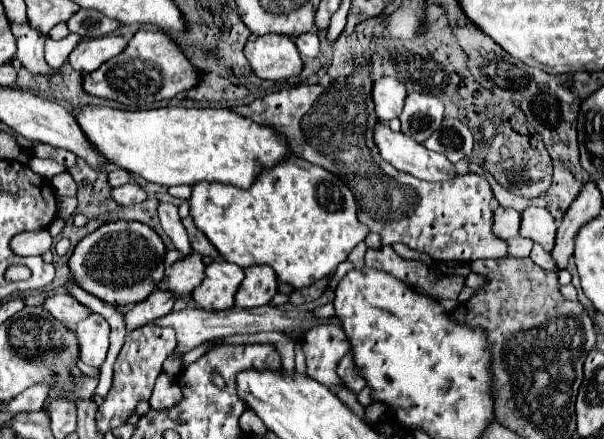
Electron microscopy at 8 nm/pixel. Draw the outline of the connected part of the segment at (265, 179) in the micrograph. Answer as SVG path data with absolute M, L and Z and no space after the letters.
M291 157L285 163L263 171L247 191L223 183L197 183L193 187L189 205L193 221L211 239L225 261L239 267L269 265L279 283L287 283L293 289L309 287L311 283L327 277L369 235L369 229L357 219L357 203L349 187L337 175L311 165L301 157Z

